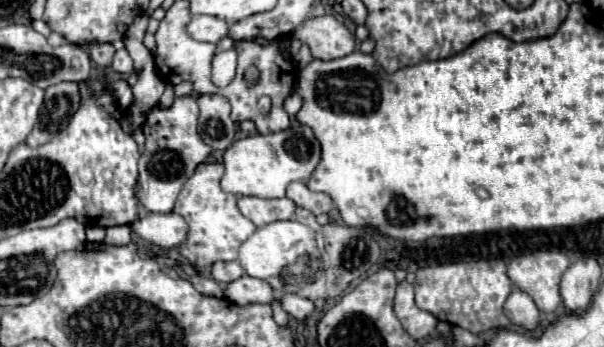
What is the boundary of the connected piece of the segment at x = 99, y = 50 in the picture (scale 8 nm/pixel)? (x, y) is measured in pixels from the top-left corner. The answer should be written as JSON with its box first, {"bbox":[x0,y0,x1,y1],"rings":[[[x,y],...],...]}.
{"bbox":[89,44,115,66],"rings":[[[91,44],[89,48],[91,60],[99,66],[111,66],[113,54],[115,54],[115,48],[111,44]]]}

